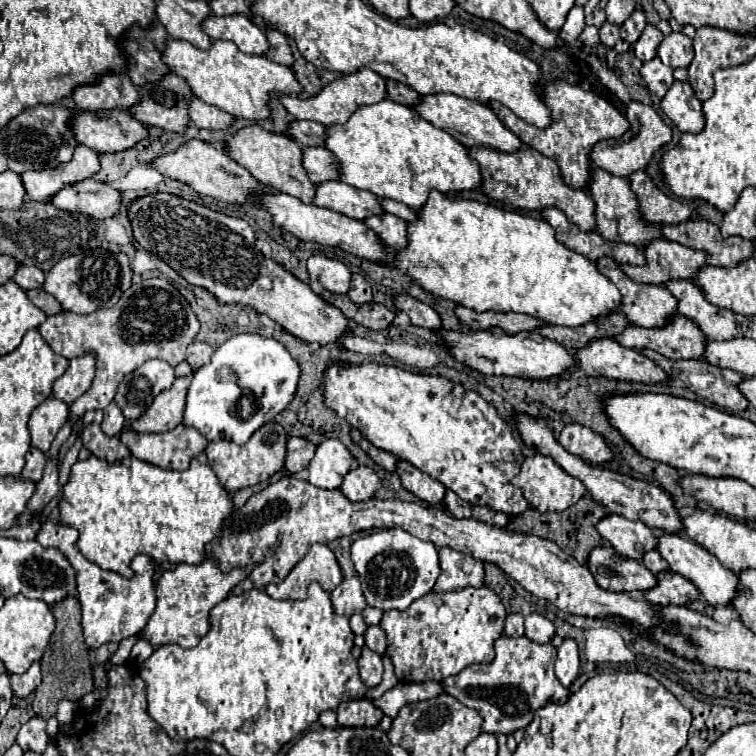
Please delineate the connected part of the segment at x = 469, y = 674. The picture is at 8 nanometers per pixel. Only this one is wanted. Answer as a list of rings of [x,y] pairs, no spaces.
[[[499,637],[495,641],[495,659],[487,665],[469,665],[463,671],[459,671],[457,675],[451,675],[447,679],[441,681],[441,687],[447,695],[453,695],[457,701],[461,701],[467,707],[473,707],[479,711],[479,715],[483,717],[483,725],[481,729],[485,733],[515,733],[517,729],[525,729],[531,721],[533,721],[533,713],[543,707],[545,703],[565,703],[569,699],[569,691],[557,681],[555,673],[553,673],[553,663],[557,659],[557,649],[551,643],[535,643],[531,639],[523,637]]]

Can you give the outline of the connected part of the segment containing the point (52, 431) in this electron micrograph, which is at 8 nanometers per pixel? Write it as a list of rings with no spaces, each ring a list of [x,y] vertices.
[[[47,397],[29,417],[27,429],[31,435],[31,447],[47,451],[69,417],[69,405],[57,397]]]

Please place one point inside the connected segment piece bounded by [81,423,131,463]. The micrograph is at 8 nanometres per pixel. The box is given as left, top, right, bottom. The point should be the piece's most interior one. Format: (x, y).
(110, 449)

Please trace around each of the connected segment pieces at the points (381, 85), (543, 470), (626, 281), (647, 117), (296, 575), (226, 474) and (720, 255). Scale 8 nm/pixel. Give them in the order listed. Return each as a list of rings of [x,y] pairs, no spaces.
[[[361,67],[355,73],[343,75],[331,83],[327,83],[325,87],[321,87],[321,91],[315,97],[309,99],[299,99],[299,97],[289,97],[283,95],[279,101],[283,103],[283,107],[287,109],[289,115],[293,115],[295,119],[309,119],[309,121],[317,121],[321,125],[329,125],[329,123],[345,123],[349,119],[349,115],[353,115],[353,111],[359,105],[371,105],[371,103],[379,103],[387,97],[387,89],[385,89],[385,79],[367,69]]]
[[[535,453],[533,457],[525,457],[521,463],[521,471],[519,475],[515,475],[513,483],[523,491],[523,497],[529,501],[529,505],[541,513],[545,511],[565,511],[567,507],[571,507],[573,503],[577,503],[581,499],[581,495],[585,493],[585,485],[567,475],[551,457]]]
[[[599,257],[595,261],[599,273],[603,273],[621,293],[621,307],[619,311],[625,315],[625,319],[629,319],[629,323],[639,325],[639,327],[661,327],[669,321],[671,315],[677,313],[677,299],[673,299],[673,295],[661,287],[661,285],[643,285],[643,283],[633,283],[621,269],[619,263],[611,257]]]
[[[631,101],[631,103],[627,103],[625,111],[627,111],[627,115],[637,117],[639,133],[633,135],[627,143],[619,141],[619,143],[613,143],[611,147],[609,147],[609,141],[599,141],[597,145],[593,145],[593,149],[589,153],[589,159],[591,159],[591,163],[595,167],[605,169],[605,171],[609,171],[609,173],[613,173],[617,177],[629,177],[633,171],[643,169],[651,161],[653,153],[659,151],[665,143],[671,141],[671,129],[665,125],[665,121],[659,117],[659,113],[653,107],[649,107],[645,103],[639,103],[639,101]]]
[[[321,543],[311,545],[305,559],[301,559],[291,569],[285,581],[279,585],[267,585],[265,591],[273,599],[297,601],[307,597],[307,587],[311,581],[317,581],[327,593],[331,593],[343,581],[339,563],[327,545],[321,545]]]
[[[269,421],[263,427],[259,427],[245,445],[235,445],[231,441],[217,441],[217,443],[209,443],[205,453],[209,459],[209,467],[215,471],[223,489],[237,491],[243,487],[259,485],[277,471],[281,471],[285,463],[285,445],[287,445],[285,429],[279,423]]]
[[[697,217],[677,225],[659,225],[659,229],[669,241],[677,241],[695,251],[705,251],[707,265],[735,267],[741,259],[753,255],[753,241],[741,237],[723,239],[717,225]]]

